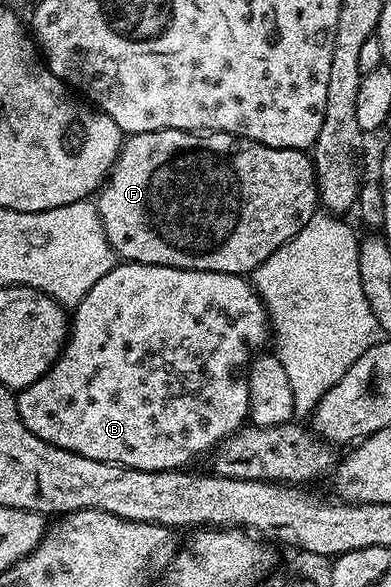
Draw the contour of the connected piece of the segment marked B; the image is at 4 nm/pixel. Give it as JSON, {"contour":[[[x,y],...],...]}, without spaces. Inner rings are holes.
{"contour":[[[121,261],[112,267],[70,314],[70,333],[64,349],[55,364],[34,384],[16,394],[16,407],[22,424],[43,442],[54,444],[60,450],[69,450],[78,456],[115,466],[129,466],[135,470],[179,470],[188,468],[199,454],[215,451],[225,439],[245,425],[248,418],[248,379],[245,374],[250,355],[267,347],[270,342],[270,323],[264,311],[264,302],[247,277],[205,270],[183,270],[158,264],[138,264]]]}

